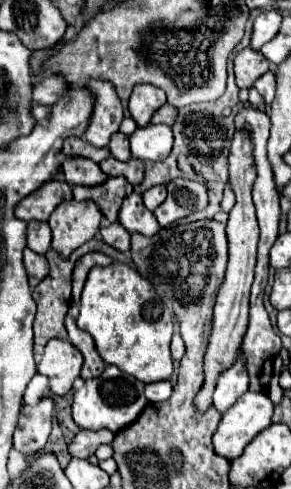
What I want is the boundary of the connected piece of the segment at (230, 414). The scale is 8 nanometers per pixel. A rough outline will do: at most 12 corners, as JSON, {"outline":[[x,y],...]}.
{"outline":[[248,390],[214,432],[216,454],[234,460],[272,424],[268,394]]}

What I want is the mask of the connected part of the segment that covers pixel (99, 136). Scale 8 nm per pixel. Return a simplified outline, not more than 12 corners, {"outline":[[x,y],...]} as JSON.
{"outline":[[90,78],[94,110],[84,132],[92,146],[108,146],[122,122],[122,104],[108,80]]}

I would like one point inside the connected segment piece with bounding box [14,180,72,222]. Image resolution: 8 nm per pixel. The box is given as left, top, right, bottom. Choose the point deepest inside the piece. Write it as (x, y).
(37, 206)

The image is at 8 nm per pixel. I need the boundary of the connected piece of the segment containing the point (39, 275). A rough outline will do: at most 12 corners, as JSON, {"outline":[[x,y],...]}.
{"outline":[[24,248],[24,266],[30,286],[48,274],[44,256]]}

